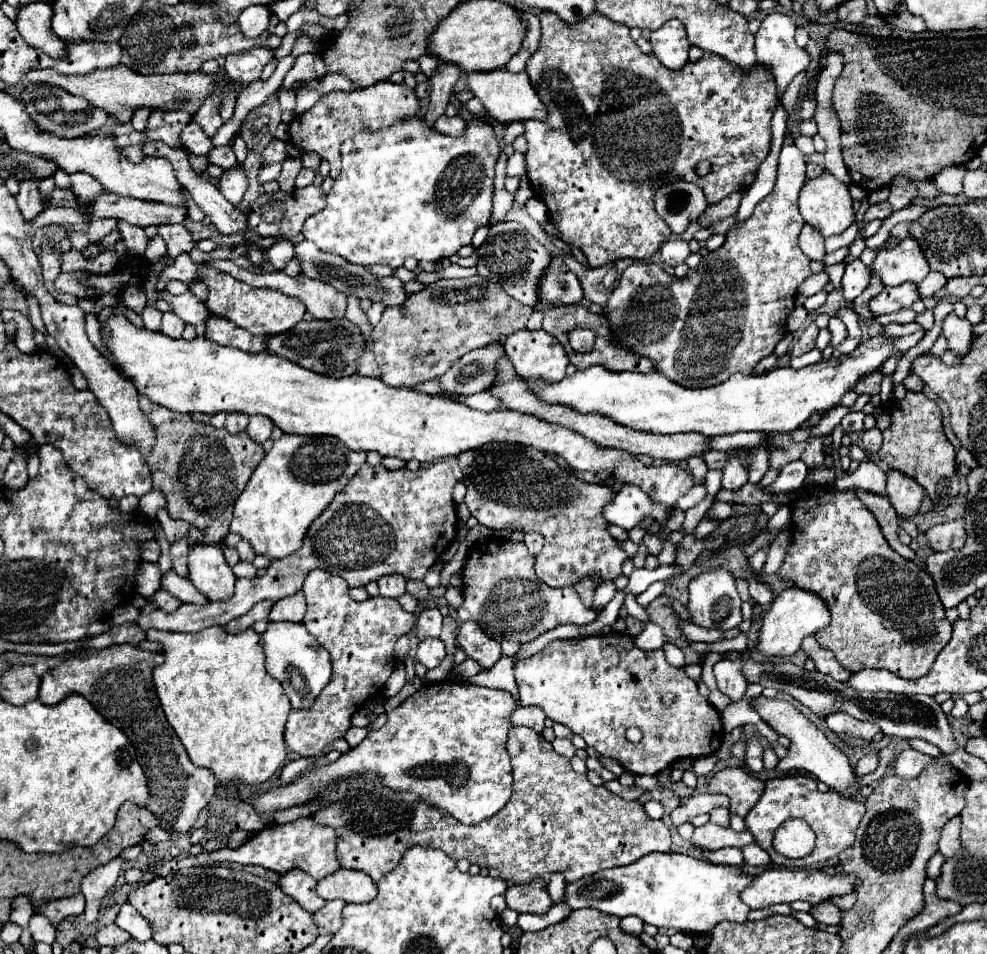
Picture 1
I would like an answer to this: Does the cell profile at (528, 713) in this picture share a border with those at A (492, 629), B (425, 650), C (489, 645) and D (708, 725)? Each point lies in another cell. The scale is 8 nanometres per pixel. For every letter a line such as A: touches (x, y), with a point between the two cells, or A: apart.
A: apart
B: apart
C: apart
D: touches (535, 705)

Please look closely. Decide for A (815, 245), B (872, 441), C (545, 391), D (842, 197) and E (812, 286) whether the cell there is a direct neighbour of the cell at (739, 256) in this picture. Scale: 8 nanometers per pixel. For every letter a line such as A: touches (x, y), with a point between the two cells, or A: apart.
A: touches (799, 246)
B: apart
C: touches (699, 388)
D: touches (797, 203)
E: touches (797, 288)

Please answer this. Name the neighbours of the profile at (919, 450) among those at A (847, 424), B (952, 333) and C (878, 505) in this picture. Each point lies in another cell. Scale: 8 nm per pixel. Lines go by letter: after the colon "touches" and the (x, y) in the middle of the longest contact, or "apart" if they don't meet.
A: apart
B: apart
C: apart

